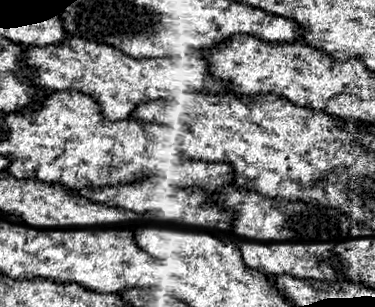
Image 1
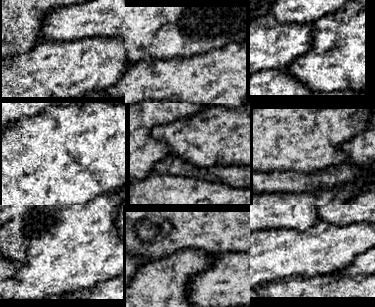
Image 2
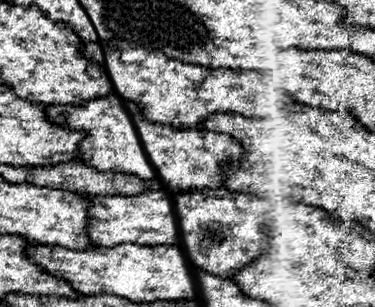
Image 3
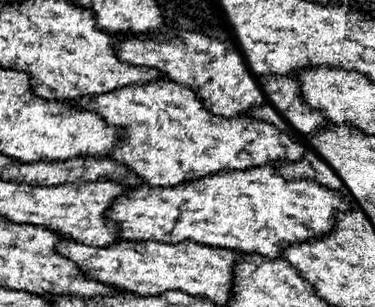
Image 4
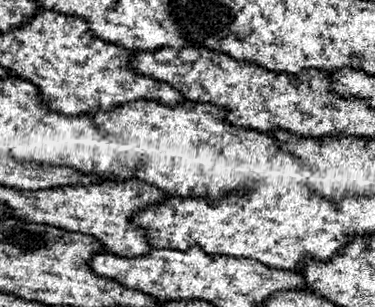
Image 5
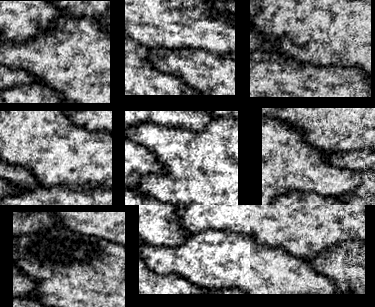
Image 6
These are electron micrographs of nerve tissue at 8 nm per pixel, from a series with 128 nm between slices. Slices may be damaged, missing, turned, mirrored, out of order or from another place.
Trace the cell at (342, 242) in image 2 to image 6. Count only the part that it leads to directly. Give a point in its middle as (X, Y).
(262, 279)

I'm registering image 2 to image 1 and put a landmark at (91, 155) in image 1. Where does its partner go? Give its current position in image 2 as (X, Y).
(283, 141)

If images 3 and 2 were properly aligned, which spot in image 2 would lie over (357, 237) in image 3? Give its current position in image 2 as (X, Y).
(6, 232)

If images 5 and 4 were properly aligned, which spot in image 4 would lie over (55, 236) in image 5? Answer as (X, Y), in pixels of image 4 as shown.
(53, 232)

